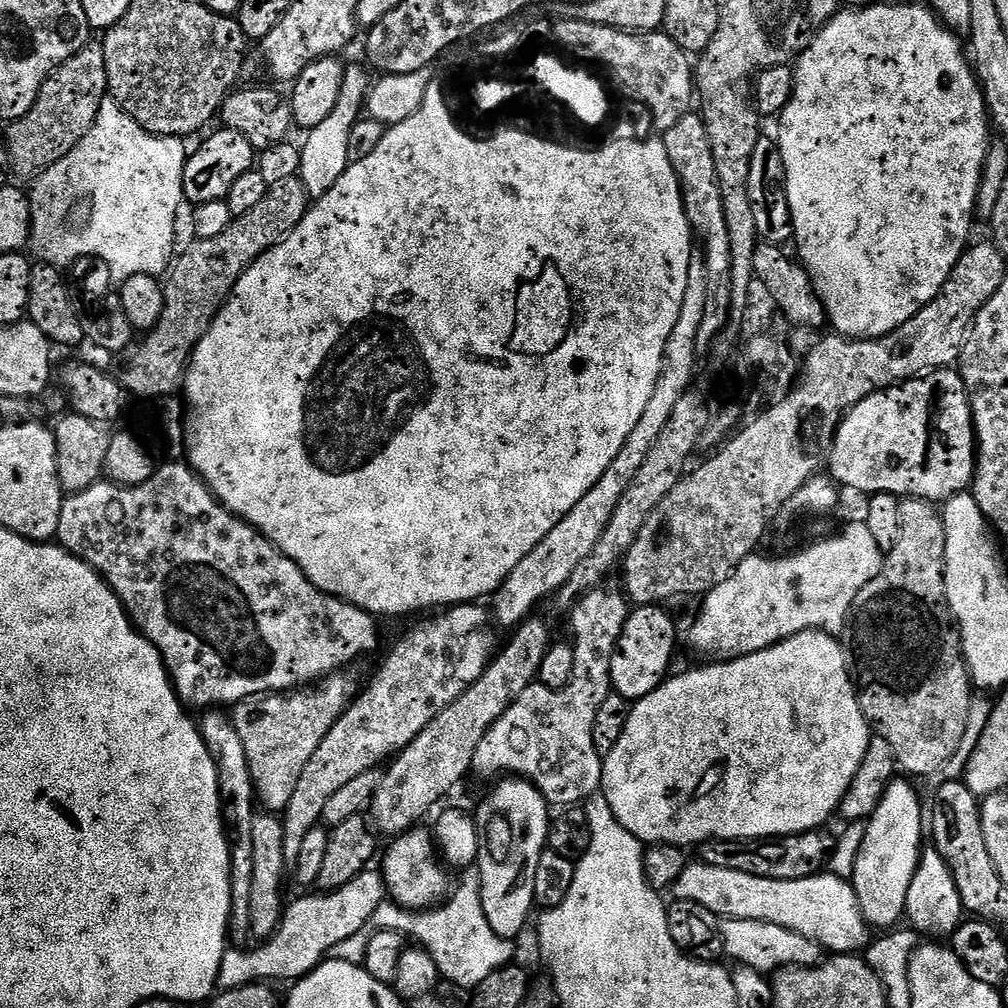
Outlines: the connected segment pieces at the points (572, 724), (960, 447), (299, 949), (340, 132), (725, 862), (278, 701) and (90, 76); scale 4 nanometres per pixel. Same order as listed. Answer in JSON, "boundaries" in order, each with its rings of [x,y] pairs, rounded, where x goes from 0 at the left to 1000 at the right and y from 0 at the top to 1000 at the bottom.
{"boundaries":[[[[603,582],[588,583],[580,591],[575,592],[566,604],[567,623],[571,626],[571,652],[569,669],[563,680],[555,684],[533,677],[518,685],[510,699],[498,708],[498,712],[494,712],[494,716],[490,716],[486,724],[482,724],[482,732],[474,736],[474,744],[468,757],[468,766],[471,769],[474,768],[478,773],[484,774],[483,776],[488,776],[501,768],[511,768],[527,775],[548,800],[575,800],[596,785],[599,776],[599,756],[595,745],[589,740],[589,708],[593,708],[593,700],[597,700],[597,696],[601,696],[603,689],[609,686],[605,673],[605,657],[609,653],[611,638],[625,606],[622,590],[614,582]]],[[[939,364],[863,391],[863,395],[855,395],[855,399],[848,401],[829,424],[820,463],[825,464],[824,475],[838,485],[841,483],[860,490],[878,488],[894,494],[936,498],[950,488],[963,485],[964,475],[968,472],[969,455],[964,400],[951,368]]],[[[364,861],[351,874],[337,880],[335,884],[314,886],[290,894],[285,898],[278,914],[277,923],[250,942],[240,942],[238,938],[223,941],[217,958],[214,980],[217,983],[242,980],[246,976],[259,974],[284,974],[298,972],[320,955],[326,942],[343,931],[364,920],[371,904],[384,892],[380,866]]],[[[348,63],[342,66],[339,93],[335,93],[335,102],[331,105],[330,111],[321,118],[319,125],[311,127],[305,132],[306,140],[301,140],[298,148],[297,177],[311,199],[319,197],[329,188],[331,181],[335,181],[335,177],[339,177],[339,173],[345,168],[344,150],[347,144],[347,133],[362,110],[367,86],[366,68],[361,67]]],[[[821,823],[808,825],[789,825],[783,829],[754,829],[750,833],[699,833],[693,838],[693,852],[704,859],[716,859],[720,863],[736,863],[736,867],[752,867],[752,871],[768,871],[769,873],[791,873],[811,868],[813,861],[825,852],[827,838]]],[[[338,665],[330,671],[321,672],[313,681],[288,687],[272,687],[249,694],[239,694],[229,703],[228,709],[236,728],[240,728],[240,740],[244,740],[244,756],[248,756],[250,778],[254,781],[257,797],[271,808],[281,807],[288,796],[292,783],[296,780],[296,772],[300,772],[300,764],[304,764],[304,756],[312,752],[312,744],[319,740],[319,732],[327,728],[331,716],[339,709],[350,694],[359,686],[359,675],[349,668],[349,665]]],[[[88,42],[44,78],[34,105],[7,124],[8,155],[13,169],[32,177],[65,157],[93,125],[93,117],[97,117],[97,109],[107,94],[105,54],[99,42]]]]}

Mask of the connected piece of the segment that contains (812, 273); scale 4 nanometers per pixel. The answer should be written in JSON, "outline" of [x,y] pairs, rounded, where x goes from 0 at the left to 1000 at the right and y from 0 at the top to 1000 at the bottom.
{"outline":[[[869,4],[866,8],[857,8],[854,12],[840,12],[834,10],[817,25],[817,29],[806,40],[806,45],[793,56],[789,61],[788,70],[790,80],[784,101],[778,106],[777,111],[772,116],[774,122],[774,135],[772,142],[776,161],[780,169],[780,188],[782,189],[782,199],[784,200],[784,212],[786,213],[786,229],[788,231],[789,241],[794,241],[794,254],[797,265],[800,267],[802,275],[806,277],[806,283],[810,286],[810,292],[817,302],[817,308],[821,312],[824,324],[832,332],[840,333],[846,337],[871,337],[874,333],[883,331],[891,327],[899,319],[903,319],[911,312],[911,308],[919,305],[935,288],[935,284],[942,276],[946,264],[952,258],[952,253],[961,245],[962,237],[960,233],[964,230],[964,214],[969,213],[968,198],[972,194],[972,180],[976,177],[976,169],[980,162],[980,149],[982,138],[980,139],[980,127],[982,131],[982,112],[980,103],[976,99],[976,89],[972,86],[972,80],[969,78],[965,64],[958,55],[958,48],[952,45],[953,37],[944,29],[937,27],[933,23],[933,17],[920,6],[912,8],[909,4]]]}

